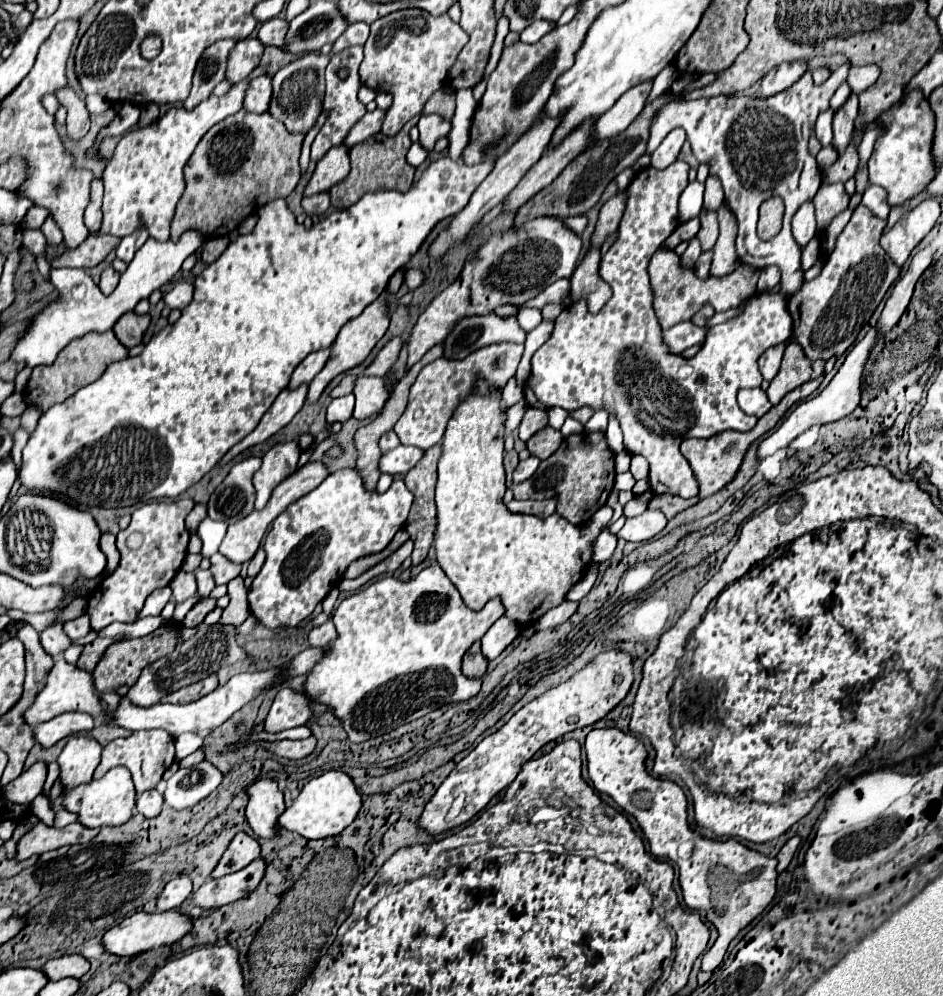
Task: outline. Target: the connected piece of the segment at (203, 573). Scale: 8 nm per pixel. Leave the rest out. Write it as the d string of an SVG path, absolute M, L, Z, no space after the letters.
M196 568L196 582L198 582L198 594L200 596L208 596L212 592L212 588L216 586L214 580L212 580L212 574L210 570L202 570L202 568Z

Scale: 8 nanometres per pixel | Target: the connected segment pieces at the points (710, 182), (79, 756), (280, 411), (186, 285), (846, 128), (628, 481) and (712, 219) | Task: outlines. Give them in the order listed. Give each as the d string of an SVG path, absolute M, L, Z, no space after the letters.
M708 176L708 180L706 180L706 192L704 192L703 209L717 211L724 198L720 180L714 178L714 176Z
M72 736L58 756L62 792L92 780L92 774L100 762L102 746L88 736Z
M300 386L298 390L282 390L278 394L278 398L274 400L274 404L268 408L268 412L262 416L260 424L244 438L240 440L236 446L232 446L228 450L228 454L218 462L218 468L224 468L236 454L244 452L246 448L264 442L266 438L270 438L272 434L276 434L280 428L284 428L294 416L296 412L302 408L304 400L306 400L306 390L308 386Z
M180 282L168 294L165 294L162 299L166 306L176 308L176 310L184 310L184 306L190 304L192 296L194 296L194 286L190 282Z
M852 94L850 100L834 114L834 140L832 144L836 146L838 154L842 156L842 150L850 144L854 136L854 120L858 116L858 96Z
M624 472L624 474L616 474L616 488L618 490L632 490L636 484L632 472Z
M702 212L700 214L700 230L696 238L702 244L702 250L712 250L718 238L718 222L716 222L716 212Z

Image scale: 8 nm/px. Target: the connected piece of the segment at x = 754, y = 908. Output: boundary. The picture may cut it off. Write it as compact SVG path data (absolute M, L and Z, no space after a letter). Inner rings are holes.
M594 728L586 736L584 748L586 748L586 758L588 758L588 774L590 774L594 788L600 794L608 794L624 812L636 816L646 840L650 842L650 852L654 856L668 858L678 864L678 872L680 872L678 880L680 880L680 888L682 888L686 906L692 910L704 910L708 922L712 922L714 928L718 930L718 938L716 938L714 946L702 958L702 970L706 970L706 972L714 970L724 960L724 954L726 954L730 942L740 934L740 930L746 928L758 914L762 914L768 908L768 904L774 900L776 878L778 878L776 858L768 858L756 850L750 850L736 840L714 842L714 840L706 840L700 834L696 834L694 830L690 830L690 826L686 822L686 796L684 796L682 788L678 784L674 784L672 780L654 778L646 772L646 766L644 766L646 748L632 734L624 734L618 728ZM716 866L718 866L718 908L714 906L714 894L712 894L712 888L708 882L710 872Z

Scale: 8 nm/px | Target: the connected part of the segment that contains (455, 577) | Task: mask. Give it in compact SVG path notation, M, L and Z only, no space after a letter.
M478 382L476 392L470 394L452 414L448 428L442 438L442 458L438 462L438 486L436 486L436 534L434 550L436 560L458 588L464 604L478 612L490 598L500 598L504 606L504 616L520 626L532 626L548 610L562 604L570 588L580 580L592 562L594 542L600 532L608 526L612 518L612 508L598 508L586 522L574 526L566 522L560 514L538 518L534 514L514 514L502 504L506 492L504 469L504 426L502 426L504 406L500 404L500 394L490 392L486 382Z

